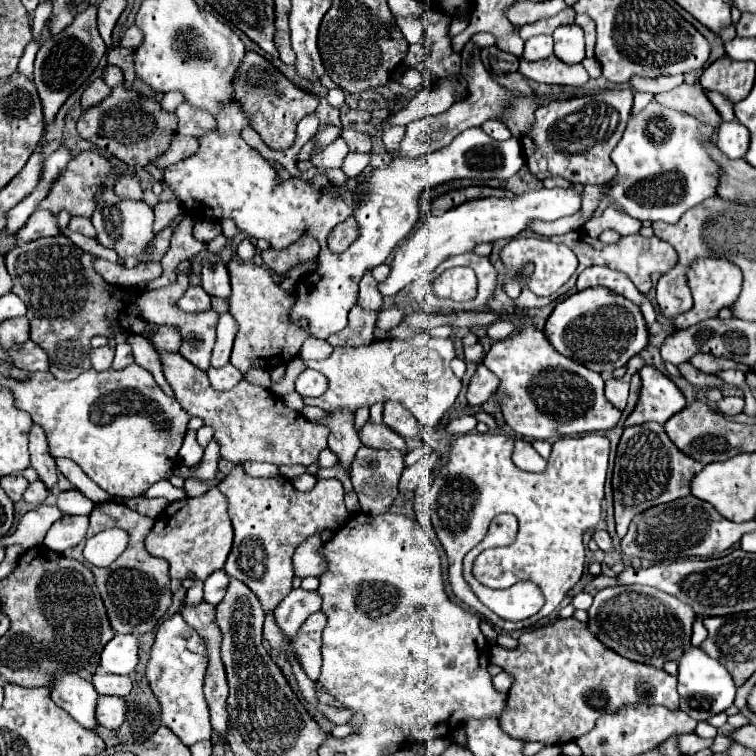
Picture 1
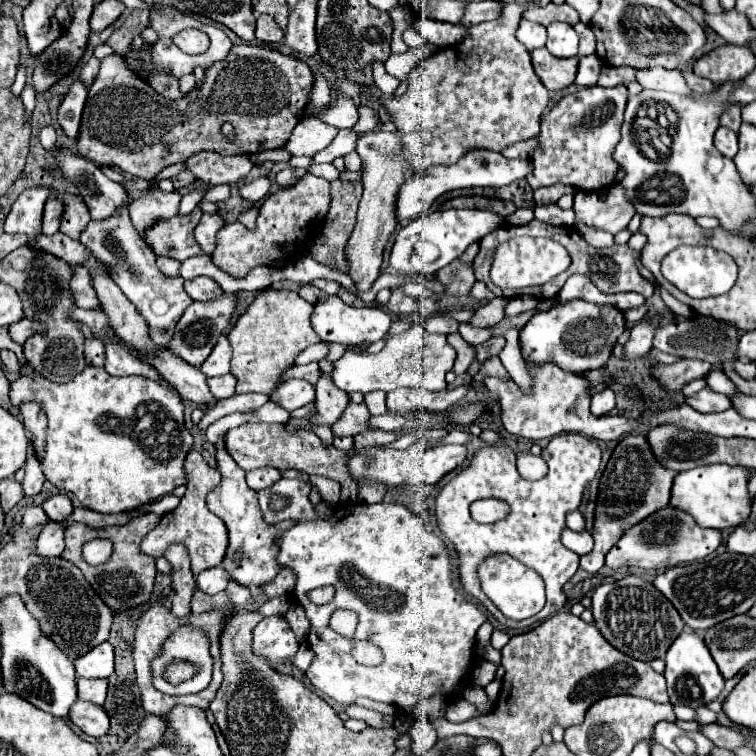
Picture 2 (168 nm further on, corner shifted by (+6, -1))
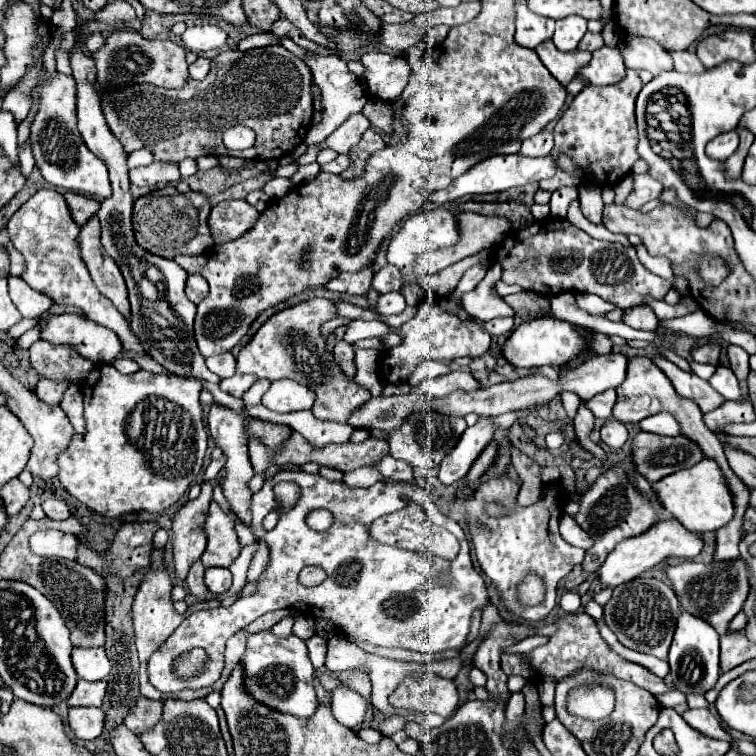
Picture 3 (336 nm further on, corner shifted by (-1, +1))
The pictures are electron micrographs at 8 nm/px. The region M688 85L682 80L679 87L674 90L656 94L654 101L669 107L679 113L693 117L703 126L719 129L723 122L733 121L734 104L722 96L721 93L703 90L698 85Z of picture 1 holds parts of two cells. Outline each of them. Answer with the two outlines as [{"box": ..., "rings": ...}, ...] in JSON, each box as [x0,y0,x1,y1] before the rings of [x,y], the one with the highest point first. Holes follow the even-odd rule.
[{"box":[654,80,723,131],"rings":[[[682,80],[681,85],[674,90],[656,94],[654,101],[693,117],[703,126],[713,127],[713,130],[717,131],[723,123],[722,116],[708,99],[705,90],[694,85],[695,87],[692,87],[686,83],[686,80]]]},{"box":[706,91,735,122],"rings":[[[707,91],[706,95],[708,99],[710,99],[710,102],[716,106],[716,110],[718,110],[718,113],[722,116],[723,122],[733,121],[733,119],[735,119],[734,104],[732,102],[729,102],[728,99],[718,92]]]}]

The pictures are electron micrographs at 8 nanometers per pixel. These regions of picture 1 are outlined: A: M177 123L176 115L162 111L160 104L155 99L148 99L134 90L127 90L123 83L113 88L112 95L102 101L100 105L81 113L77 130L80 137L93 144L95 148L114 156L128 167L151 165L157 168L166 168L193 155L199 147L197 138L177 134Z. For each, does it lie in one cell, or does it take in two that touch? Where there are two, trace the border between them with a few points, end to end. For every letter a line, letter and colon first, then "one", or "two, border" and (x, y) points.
A: two, border (176, 134), (170, 139), (167, 149), (162, 154), (159, 154), (150, 164)

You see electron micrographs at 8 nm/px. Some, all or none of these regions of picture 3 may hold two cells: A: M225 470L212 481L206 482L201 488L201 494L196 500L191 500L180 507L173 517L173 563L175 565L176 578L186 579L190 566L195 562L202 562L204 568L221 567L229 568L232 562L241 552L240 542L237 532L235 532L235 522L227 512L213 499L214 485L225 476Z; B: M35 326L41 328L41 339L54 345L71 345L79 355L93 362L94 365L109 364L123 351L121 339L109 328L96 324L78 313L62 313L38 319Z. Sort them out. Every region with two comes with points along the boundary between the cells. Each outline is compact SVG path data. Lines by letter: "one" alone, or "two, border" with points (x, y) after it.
A: two, border (212, 501), (208, 505), (202, 523), (206, 544), (200, 555), (200, 560)
B: one

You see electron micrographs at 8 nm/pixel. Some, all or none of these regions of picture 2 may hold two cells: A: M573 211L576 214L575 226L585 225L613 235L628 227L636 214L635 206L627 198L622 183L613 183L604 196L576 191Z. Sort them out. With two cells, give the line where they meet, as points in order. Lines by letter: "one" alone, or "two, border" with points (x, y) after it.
A: one

